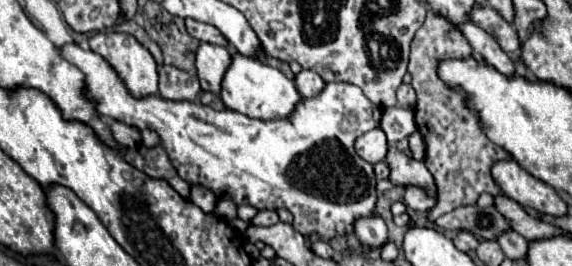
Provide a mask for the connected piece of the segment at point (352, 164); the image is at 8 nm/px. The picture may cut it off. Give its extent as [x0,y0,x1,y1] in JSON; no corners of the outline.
[61,43,381,241]

